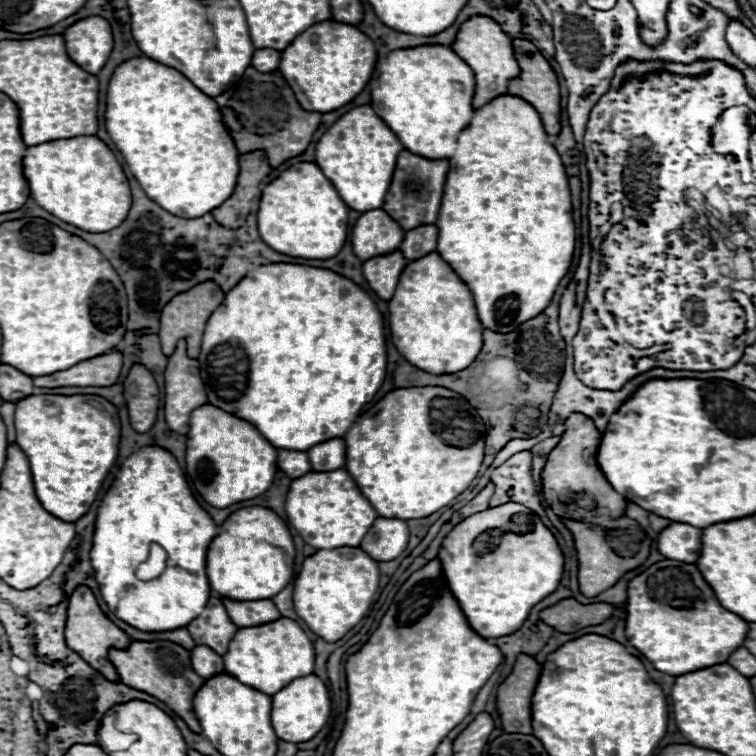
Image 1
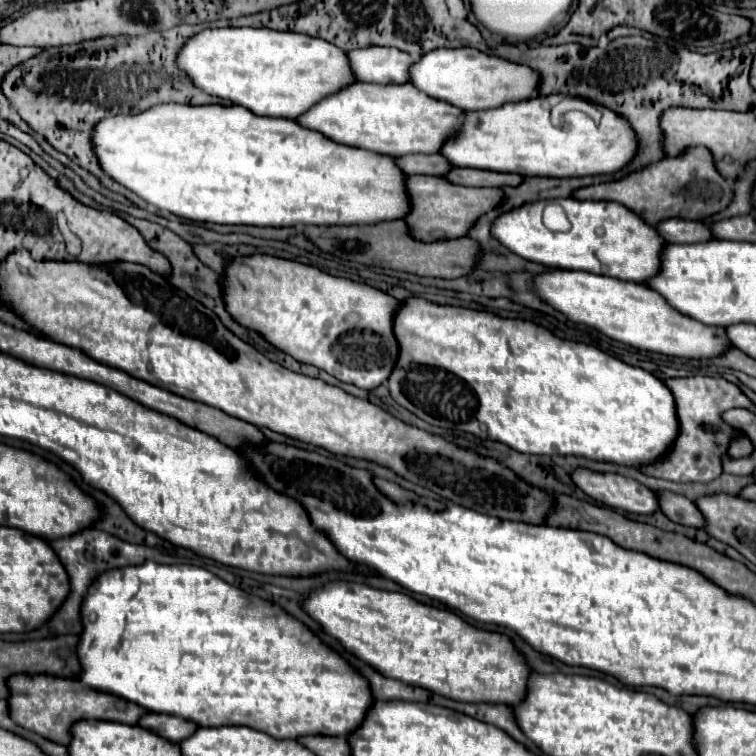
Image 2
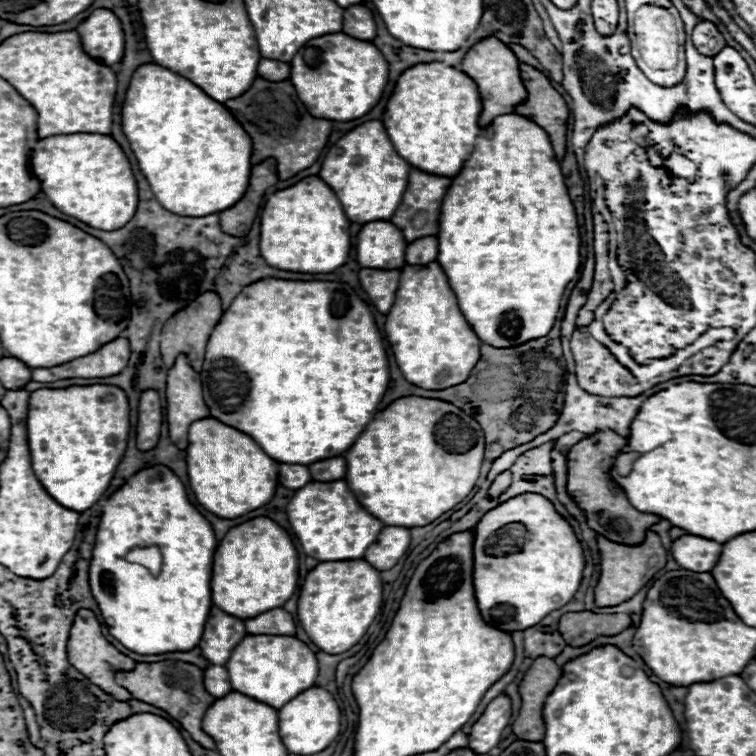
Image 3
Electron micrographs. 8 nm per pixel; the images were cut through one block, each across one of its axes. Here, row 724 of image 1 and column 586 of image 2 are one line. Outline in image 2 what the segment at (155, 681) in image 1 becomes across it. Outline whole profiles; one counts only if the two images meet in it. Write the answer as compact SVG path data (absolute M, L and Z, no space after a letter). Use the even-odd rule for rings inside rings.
M692 148L680 158L664 158L638 174L630 174L618 182L588 186L574 192L576 200L612 200L642 216L648 224L656 226L668 218L704 220L726 210L734 198L732 186L720 176L714 166L712 154L704 148Z

